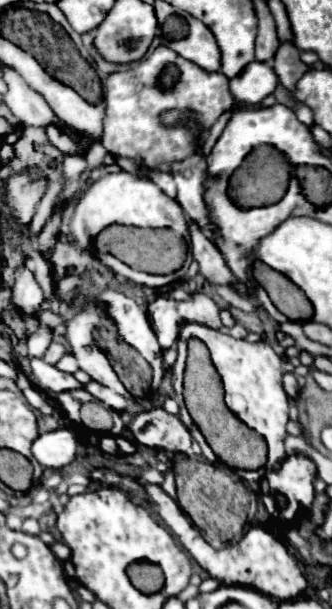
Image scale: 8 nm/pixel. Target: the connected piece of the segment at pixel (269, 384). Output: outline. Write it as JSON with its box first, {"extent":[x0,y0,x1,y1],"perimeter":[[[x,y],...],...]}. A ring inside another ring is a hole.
{"extent":[173,324,289,470],"perimeter":[[[187,324],[183,326],[183,330],[179,332],[179,340],[177,340],[177,348],[179,348],[179,356],[177,362],[173,366],[173,388],[179,394],[177,388],[181,388],[183,382],[183,370],[185,370],[185,358],[187,358],[187,342],[191,338],[199,338],[207,348],[211,355],[213,366],[217,368],[223,386],[225,386],[225,404],[227,408],[241,420],[245,422],[249,428],[257,430],[259,434],[265,436],[267,444],[269,444],[269,470],[277,468],[277,464],[287,456],[285,454],[285,446],[283,446],[283,438],[285,438],[285,424],[289,420],[289,396],[283,390],[283,360],[275,354],[275,350],[259,340],[259,342],[247,342],[247,340],[237,340],[229,334],[223,334],[219,330],[211,330],[207,326],[199,326],[199,324]]]}

